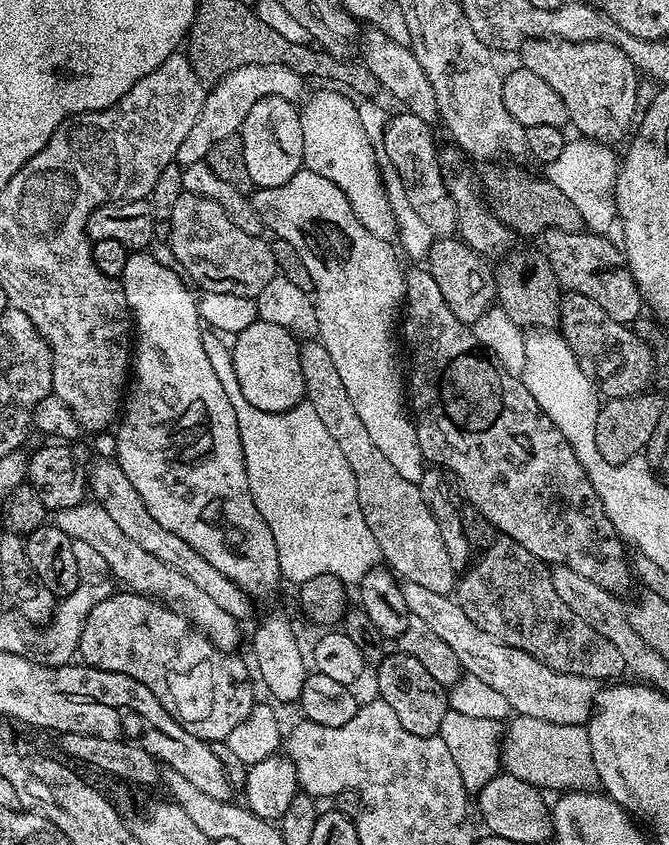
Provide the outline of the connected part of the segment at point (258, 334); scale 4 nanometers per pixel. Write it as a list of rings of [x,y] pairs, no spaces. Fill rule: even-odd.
[[[256,319],[256,321],[234,336],[230,344],[233,356],[234,372],[238,376],[243,397],[251,406],[267,412],[285,412],[301,403],[304,395],[304,375],[302,374],[302,358],[297,337],[282,326],[274,326],[274,322]]]

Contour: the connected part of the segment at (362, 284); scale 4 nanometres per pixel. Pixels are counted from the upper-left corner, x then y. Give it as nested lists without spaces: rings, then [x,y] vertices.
[[[306,167],[294,174],[290,182],[282,182],[282,186],[256,188],[250,199],[265,229],[273,232],[271,235],[275,239],[290,242],[290,246],[302,254],[314,289],[318,342],[326,346],[330,359],[342,377],[342,383],[346,385],[346,394],[350,394],[350,402],[354,402],[354,410],[366,425],[371,440],[378,445],[378,450],[382,450],[382,454],[386,454],[386,459],[394,465],[398,474],[402,474],[402,478],[406,478],[406,482],[419,484],[426,471],[426,461],[422,446],[418,446],[415,419],[406,407],[406,380],[402,372],[400,376],[400,368],[396,365],[396,340],[398,344],[405,273],[405,269],[400,268],[401,257],[397,249],[389,241],[374,238],[374,234],[370,234],[370,230],[358,222],[358,214],[350,210],[346,194],[342,194],[342,190],[338,190],[330,178],[322,178],[322,174]]]

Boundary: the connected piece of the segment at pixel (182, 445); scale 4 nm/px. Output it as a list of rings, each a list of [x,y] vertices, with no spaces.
[[[136,250],[129,254],[126,258],[126,270],[118,278],[124,286],[128,310],[132,314],[134,359],[130,364],[130,391],[123,401],[122,415],[119,417],[118,427],[115,429],[117,432],[114,459],[117,464],[122,466],[122,474],[126,474],[126,478],[130,478],[134,490],[138,490],[142,502],[146,502],[146,510],[150,510],[150,515],[163,528],[170,530],[170,534],[178,534],[178,538],[182,538],[182,542],[190,542],[190,546],[194,546],[194,550],[198,550],[198,554],[202,554],[202,558],[206,558],[206,562],[210,562],[210,566],[214,566],[214,570],[226,574],[226,578],[230,578],[242,591],[248,593],[253,601],[268,600],[272,596],[272,591],[279,584],[282,584],[280,563],[278,562],[278,546],[274,546],[274,534],[270,534],[270,526],[266,522],[266,518],[262,518],[262,514],[258,514],[258,506],[254,506],[254,498],[248,489],[246,462],[242,454],[242,438],[238,434],[238,421],[235,418],[233,406],[226,398],[225,387],[218,382],[218,377],[214,374],[209,359],[206,358],[205,347],[203,346],[205,329],[202,327],[197,297],[194,294],[192,297],[193,289],[189,287],[185,277],[171,263],[168,263],[169,265],[163,264],[158,257],[151,256],[150,253],[151,251],[148,250]]]

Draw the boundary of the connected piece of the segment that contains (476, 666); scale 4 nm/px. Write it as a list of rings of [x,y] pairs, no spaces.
[[[410,583],[403,585],[403,591],[409,613],[415,619],[426,622],[426,626],[430,626],[430,630],[434,630],[434,634],[438,634],[438,638],[442,638],[442,642],[446,642],[446,646],[450,646],[450,650],[454,654],[458,654],[461,669],[467,675],[480,678],[491,689],[498,690],[507,699],[511,711],[515,715],[529,715],[531,718],[542,718],[547,722],[560,724],[587,725],[596,706],[596,695],[601,689],[601,685],[597,681],[574,674],[562,674],[558,670],[550,670],[550,666],[538,662],[538,658],[534,658],[514,646],[506,646],[506,642],[498,642],[498,638],[486,634],[486,630],[482,630],[482,626],[470,622],[470,618],[466,618],[466,610],[462,610],[462,606],[457,604],[452,596],[434,594],[434,590],[425,590],[423,586]]]

